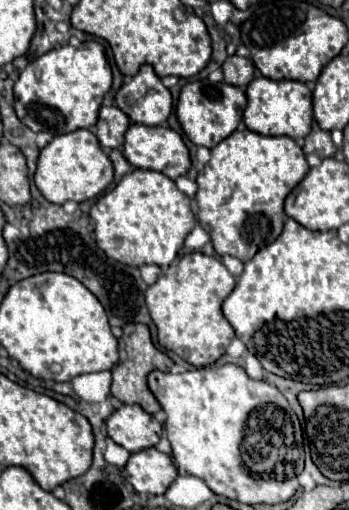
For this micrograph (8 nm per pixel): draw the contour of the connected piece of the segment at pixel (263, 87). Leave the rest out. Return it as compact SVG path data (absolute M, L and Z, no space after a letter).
M264 76L254 78L248 88L248 106L244 110L244 124L248 130L264 136L290 136L304 138L312 126L312 92L298 80L270 80Z

